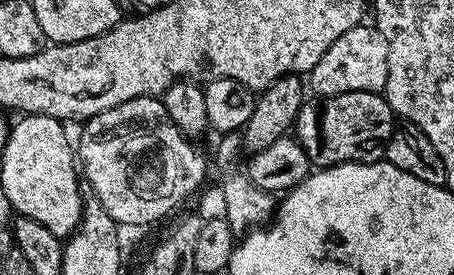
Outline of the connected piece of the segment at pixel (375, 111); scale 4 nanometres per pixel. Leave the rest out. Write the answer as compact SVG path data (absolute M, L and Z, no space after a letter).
M350 91L312 100L304 102L297 113L293 135L316 168L335 167L338 163L377 163L386 156L397 116L382 94Z

